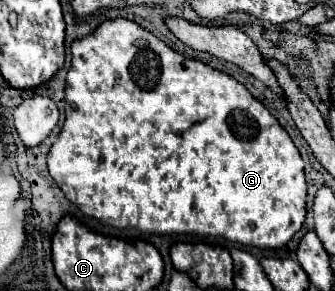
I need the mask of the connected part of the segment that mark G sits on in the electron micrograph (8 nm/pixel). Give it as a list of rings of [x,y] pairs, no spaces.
[[[126,19],[104,21],[92,35],[72,43],[72,67],[66,75],[66,121],[58,141],[48,153],[48,171],[66,195],[66,199],[74,203],[86,217],[116,229],[136,229],[140,233],[156,235],[190,233],[198,237],[222,237],[246,247],[280,249],[302,229],[306,221],[308,191],[304,179],[304,161],[276,117],[272,117],[270,111],[230,75],[178,55],[150,31]]]

